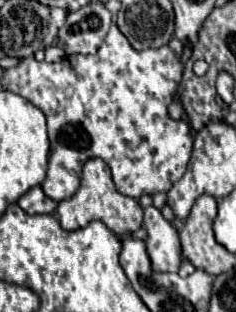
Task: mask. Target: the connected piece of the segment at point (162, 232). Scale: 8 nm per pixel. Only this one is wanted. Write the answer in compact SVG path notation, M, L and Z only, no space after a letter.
M148 206L144 210L144 228L148 230L146 250L156 272L178 272L182 256L180 256L180 240L176 228L164 220L158 208Z

